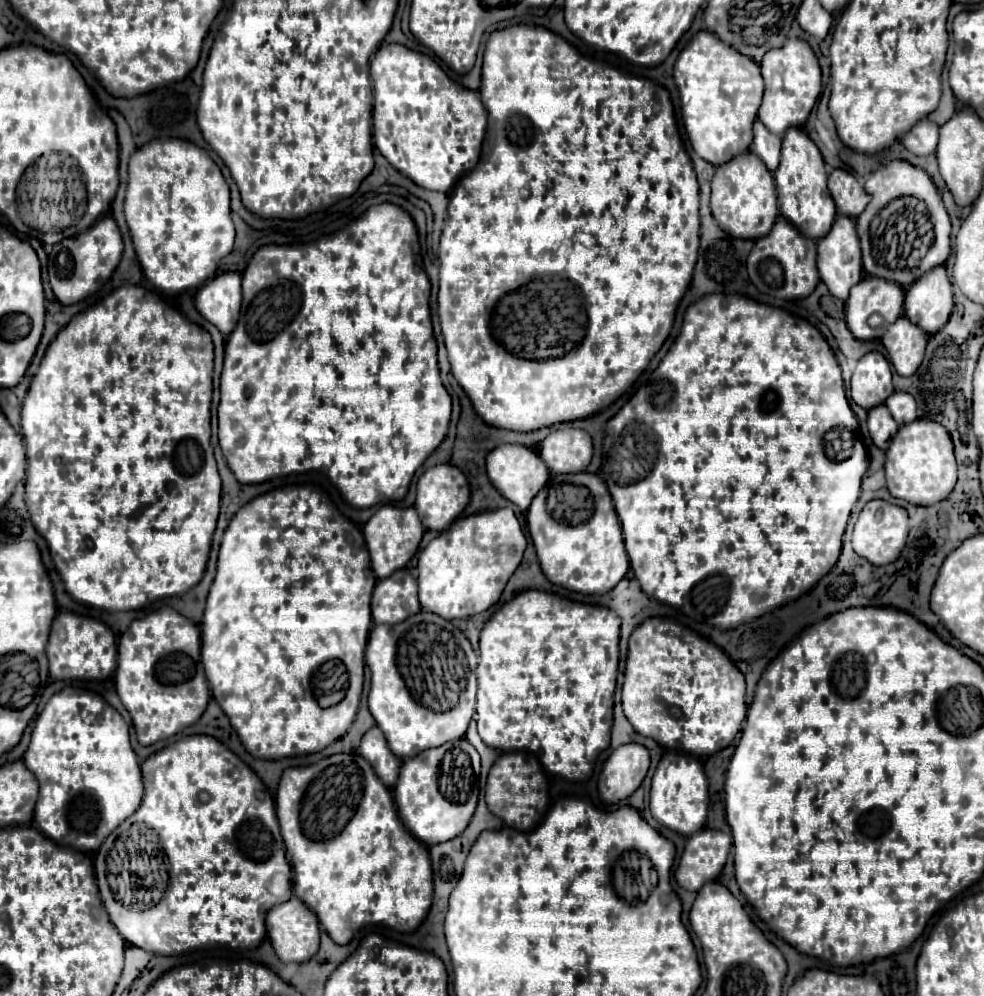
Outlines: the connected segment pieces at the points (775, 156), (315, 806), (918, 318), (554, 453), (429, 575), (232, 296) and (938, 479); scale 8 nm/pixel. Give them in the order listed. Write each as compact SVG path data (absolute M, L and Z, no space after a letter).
M759 120L755 122L755 138L751 144L751 152L757 154L765 166L773 172L779 166L779 152L781 152L781 136L771 134Z
M355 752L333 754L329 758L319 760L317 764L311 764L311 766L287 768L281 776L279 790L277 790L277 818L281 824L281 836L285 842L287 858L289 858L291 868L293 868L293 892L301 902L305 902L317 914L321 928L333 940L337 940L337 944L347 944L361 926L371 924L371 922L383 922L399 932L413 932L423 922L423 918L427 916L427 912L431 908L431 900L433 900L433 872L431 872L431 862L429 862L429 850L423 842L417 842L417 838L413 838L405 830L403 822L397 818L397 810L395 810L395 802L393 802L391 792L383 786L383 782L377 778L375 770L369 766L369 762L365 762L365 758L361 758Z
M945 266L925 272L905 294L905 316L921 326L927 334L935 334L949 320L953 310L953 286Z
M565 428L551 432L539 450L547 468L555 474L569 474L569 472L583 472L593 454L591 436L585 430Z
M511 508L479 512L455 520L419 554L417 582L421 608L445 620L485 612L499 600L507 580L523 558L525 546L525 534Z
M227 272L211 278L199 288L195 306L223 336L229 336L241 312L241 276Z
M913 420L903 424L887 450L885 474L887 490L893 498L903 498L917 506L931 506L945 500L957 482L957 464L949 432L933 420Z

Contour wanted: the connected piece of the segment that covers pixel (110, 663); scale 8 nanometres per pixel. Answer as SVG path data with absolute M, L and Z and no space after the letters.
M59 612L53 620L49 644L49 674L53 680L75 680L75 678L95 678L105 680L117 668L117 644L115 634L103 622L93 618L77 616L73 612Z

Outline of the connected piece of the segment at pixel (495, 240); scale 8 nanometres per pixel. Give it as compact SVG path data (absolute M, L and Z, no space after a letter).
M517 24L491 32L491 36L487 40L487 46L485 46L483 80L481 80L479 94L481 94L483 106L487 108L487 126L491 127L486 130L477 166L459 180L459 184L453 188L453 192L449 196L449 212L447 212L447 220L445 220L443 234L441 234L441 246L439 246L439 262L441 262L439 270L439 320L441 330L443 330L443 338L447 340L447 354L449 354L449 362L451 362L451 372L453 372L455 380L459 382L459 386L469 396L475 412L485 422L489 422L491 426L505 428L505 430L529 432L529 430L537 430L537 428L551 426L551 424L557 424L557 422L571 422L571 420L587 418L587 416L607 408L609 404L613 404L617 398L621 398L633 386L633 382L645 370L649 360L659 352L659 348L663 346L663 342L667 340L667 336L671 332L677 304L679 304L679 300L683 298L689 287L691 274L693 274L693 268L695 268L695 260L698 256L700 247L699 184L697 176L695 176L695 170L693 170L693 164L691 164L691 158L687 156L687 152L683 148L677 126L675 126L669 92L663 86L655 84L647 78L625 76L609 64L601 64L601 62L595 62L595 60L589 60L589 58L581 56L567 40L563 40L559 34L555 34L555 32L551 32L543 26Z

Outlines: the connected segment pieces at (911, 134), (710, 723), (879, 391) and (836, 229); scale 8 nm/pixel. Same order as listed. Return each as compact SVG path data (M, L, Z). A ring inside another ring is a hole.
M923 118L921 122L917 122L917 126L913 126L913 130L909 130L903 138L901 138L901 144L917 154L917 156L927 156L927 154L933 154L935 148L937 148L937 136L939 136L939 126L929 122L927 118Z
M649 618L629 638L623 710L631 726L665 748L711 756L727 748L745 720L746 682L713 642L667 618Z
M881 352L865 354L851 378L851 398L857 406L871 410L893 394L891 368Z
M839 214L835 218L835 224L829 230L829 234L823 236L817 242L817 268L819 268L821 280L823 280L824 284L827 284L829 292L835 298L839 298L839 300L847 300L849 290L863 276L863 268L861 268L861 248L859 248L859 238L857 238L857 230L855 230L855 220L853 218Z

